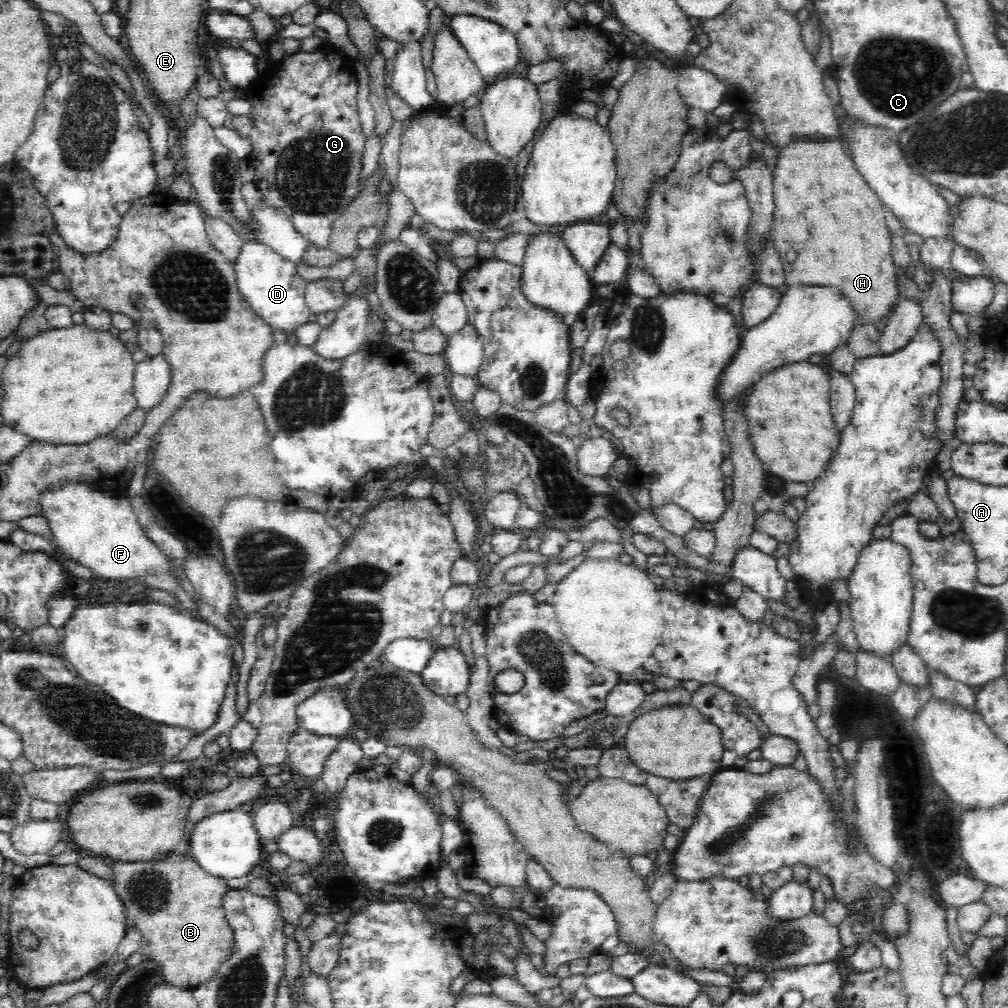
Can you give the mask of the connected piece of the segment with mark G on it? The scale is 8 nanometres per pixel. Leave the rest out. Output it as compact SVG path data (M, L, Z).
M297 52L258 76L245 90L244 98L250 103L248 114L229 114L225 120L225 126L250 145L246 159L250 166L254 166L254 183L260 188L262 200L285 214L297 234L320 249L328 246L334 220L346 210L361 188L360 171L366 137L359 119L358 89L352 73L352 62L339 58L336 52Z

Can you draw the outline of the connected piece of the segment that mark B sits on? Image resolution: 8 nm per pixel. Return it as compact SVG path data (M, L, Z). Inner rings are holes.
M172 853L169 858L166 858L160 862L120 862L116 860L112 866L113 868L113 884L116 884L115 889L117 890L118 897L122 899L126 912L133 918L135 924L134 928L138 929L143 934L142 940L142 951L144 958L157 964L160 968L160 973L163 980L166 983L173 984L174 986L191 991L197 984L209 981L210 978L216 974L216 969L220 966L220 963L226 958L230 958L232 946L234 946L234 937L231 933L230 928L226 924L226 919L222 908L222 897L227 892L228 883L222 878L210 875L198 861L191 857L184 857L178 854Z

